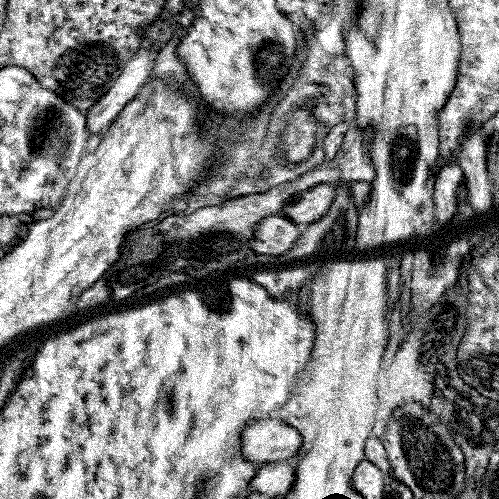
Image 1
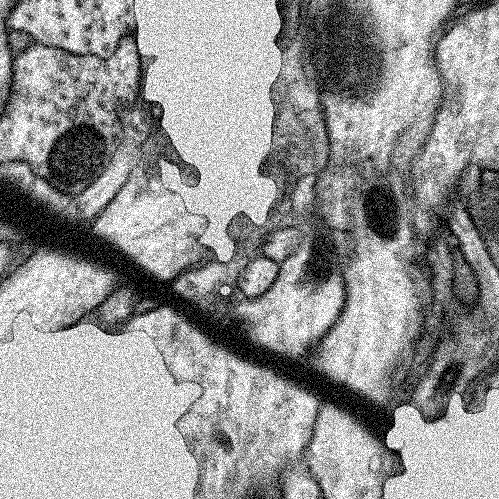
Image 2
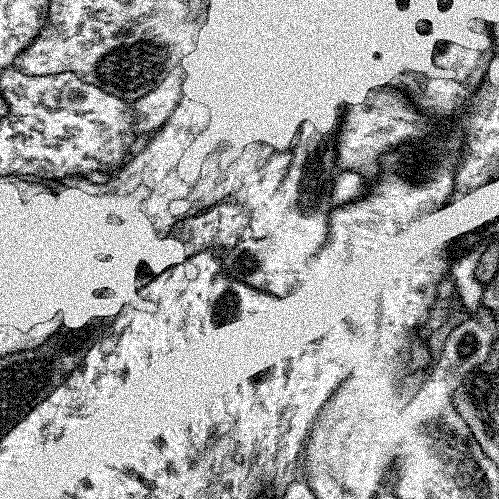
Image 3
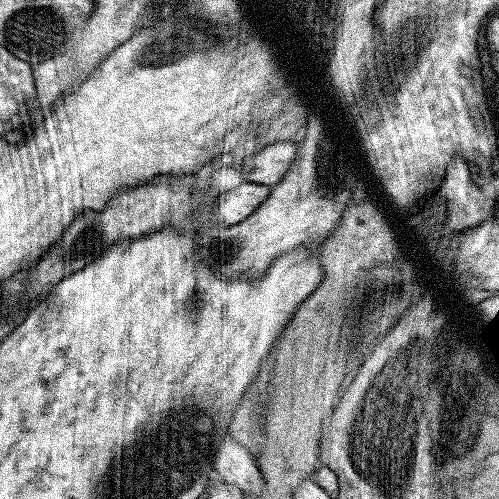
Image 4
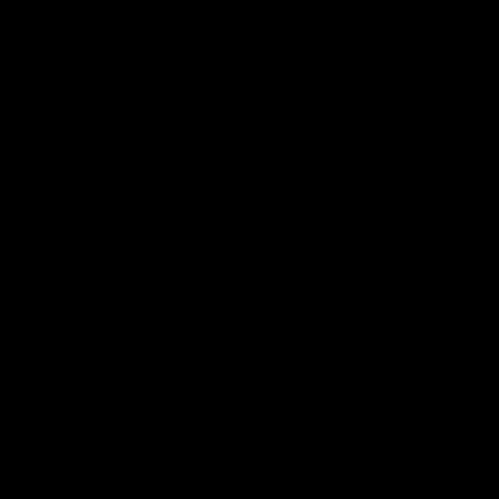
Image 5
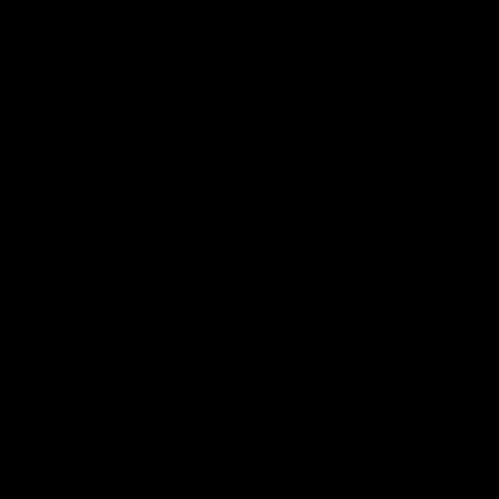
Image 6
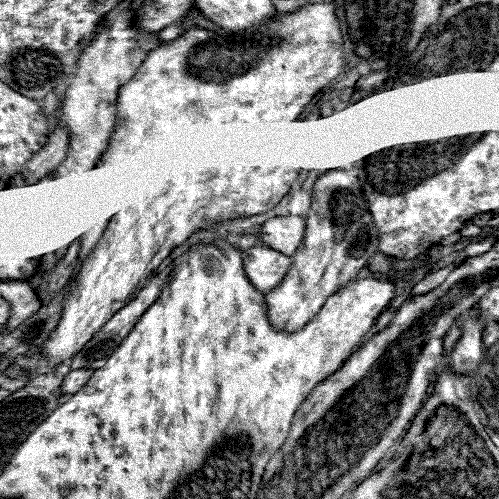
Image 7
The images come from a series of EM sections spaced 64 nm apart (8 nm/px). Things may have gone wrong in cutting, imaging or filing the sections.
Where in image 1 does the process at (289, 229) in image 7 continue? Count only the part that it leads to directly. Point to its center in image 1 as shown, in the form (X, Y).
(313, 205)

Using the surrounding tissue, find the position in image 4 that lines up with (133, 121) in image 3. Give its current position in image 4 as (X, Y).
(38, 84)

